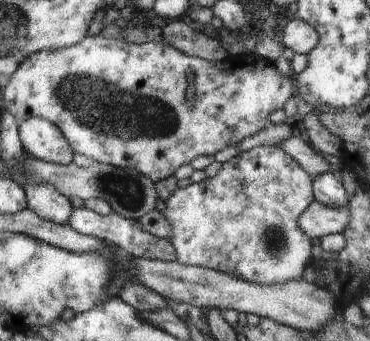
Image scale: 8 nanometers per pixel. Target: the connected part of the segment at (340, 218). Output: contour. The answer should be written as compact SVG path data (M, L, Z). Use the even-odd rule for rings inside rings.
M314 200L301 213L298 226L316 243L331 233L345 232L350 222L348 205L333 208Z

